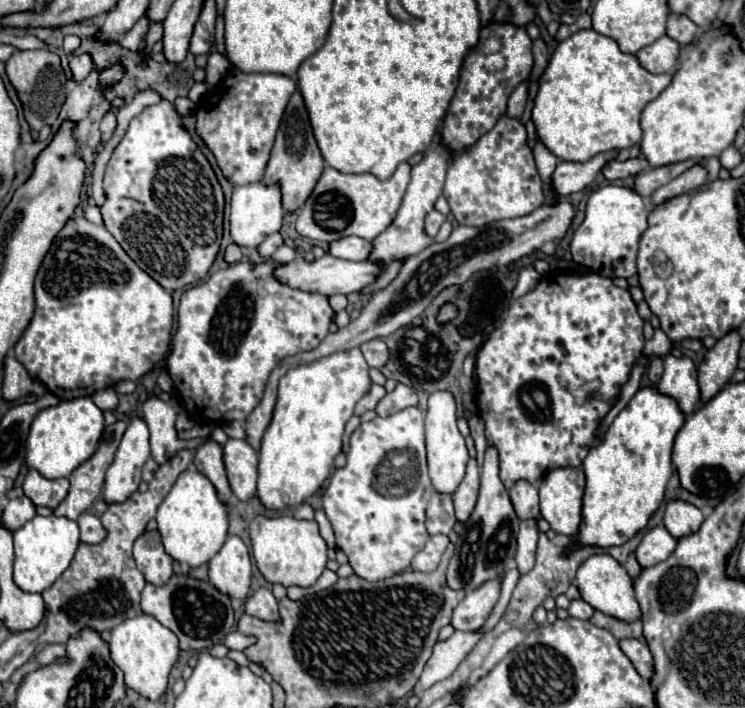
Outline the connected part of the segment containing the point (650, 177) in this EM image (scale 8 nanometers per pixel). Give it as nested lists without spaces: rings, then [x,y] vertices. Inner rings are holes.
[[[686,160],[686,162],[676,162],[676,164],[668,164],[668,166],[660,166],[660,168],[650,168],[646,172],[640,172],[634,178],[634,192],[650,198],[660,186],[668,184],[672,178],[676,178],[678,174],[682,174],[686,168],[690,168],[692,164],[696,164],[698,160]]]

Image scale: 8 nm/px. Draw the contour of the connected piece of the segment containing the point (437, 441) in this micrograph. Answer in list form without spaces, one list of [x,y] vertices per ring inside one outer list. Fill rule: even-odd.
[[[434,392],[428,400],[426,412],[426,450],[428,450],[428,472],[436,492],[440,494],[454,494],[460,486],[460,480],[466,472],[468,450],[464,444],[462,434],[456,426],[456,404],[450,392]]]

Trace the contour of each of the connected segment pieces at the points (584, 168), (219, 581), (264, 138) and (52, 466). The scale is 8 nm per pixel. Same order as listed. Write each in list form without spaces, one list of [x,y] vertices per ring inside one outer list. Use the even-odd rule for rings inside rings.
[[[614,150],[614,152],[598,154],[590,158],[588,162],[560,162],[556,166],[556,172],[552,174],[552,194],[568,196],[568,194],[584,190],[588,184],[592,184],[600,168],[608,160],[612,160],[616,154],[618,152]]]
[[[228,536],[220,552],[208,562],[210,564],[210,584],[230,598],[244,600],[250,590],[252,564],[248,548],[238,536]]]
[[[234,70],[222,88],[216,88],[218,100],[204,100],[198,104],[194,110],[196,132],[212,150],[222,174],[230,184],[254,184],[262,178],[276,130],[292,92],[296,92],[296,82],[290,76],[244,74]]]
[[[76,398],[64,400],[56,406],[44,408],[36,414],[30,436],[26,440],[26,466],[38,470],[48,480],[58,480],[60,476],[68,478],[88,456],[92,456],[100,434],[104,430],[102,410],[96,408],[92,398]]]

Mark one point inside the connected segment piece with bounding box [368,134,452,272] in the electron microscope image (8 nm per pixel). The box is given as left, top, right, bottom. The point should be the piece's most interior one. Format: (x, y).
(405, 237)

